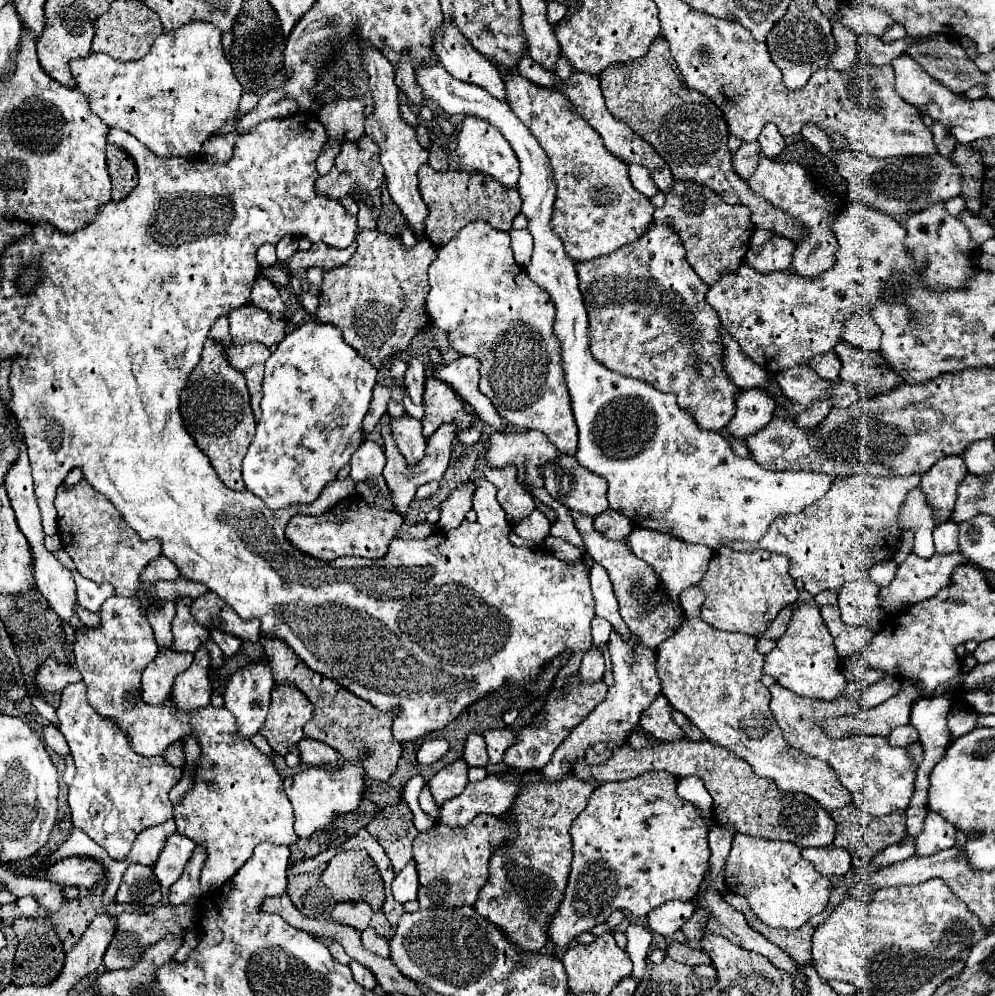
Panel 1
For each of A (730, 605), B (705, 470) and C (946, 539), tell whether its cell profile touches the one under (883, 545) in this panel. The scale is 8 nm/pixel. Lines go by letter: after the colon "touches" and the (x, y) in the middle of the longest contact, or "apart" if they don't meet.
A: touches (780, 554)
B: touches (799, 512)
C: apart

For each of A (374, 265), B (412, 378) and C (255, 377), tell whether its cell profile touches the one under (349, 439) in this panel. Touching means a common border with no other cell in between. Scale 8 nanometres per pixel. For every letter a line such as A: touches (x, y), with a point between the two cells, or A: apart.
A: touches (346, 341)
B: apart
C: touches (262, 394)

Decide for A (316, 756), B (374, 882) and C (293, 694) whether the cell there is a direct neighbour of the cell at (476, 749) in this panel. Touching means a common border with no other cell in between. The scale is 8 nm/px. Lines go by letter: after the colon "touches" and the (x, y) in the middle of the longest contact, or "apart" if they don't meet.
A: apart
B: apart
C: apart

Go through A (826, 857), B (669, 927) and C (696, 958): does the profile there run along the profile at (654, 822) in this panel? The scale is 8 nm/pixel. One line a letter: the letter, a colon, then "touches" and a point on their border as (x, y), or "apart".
A: apart
B: touches (667, 902)
C: apart

